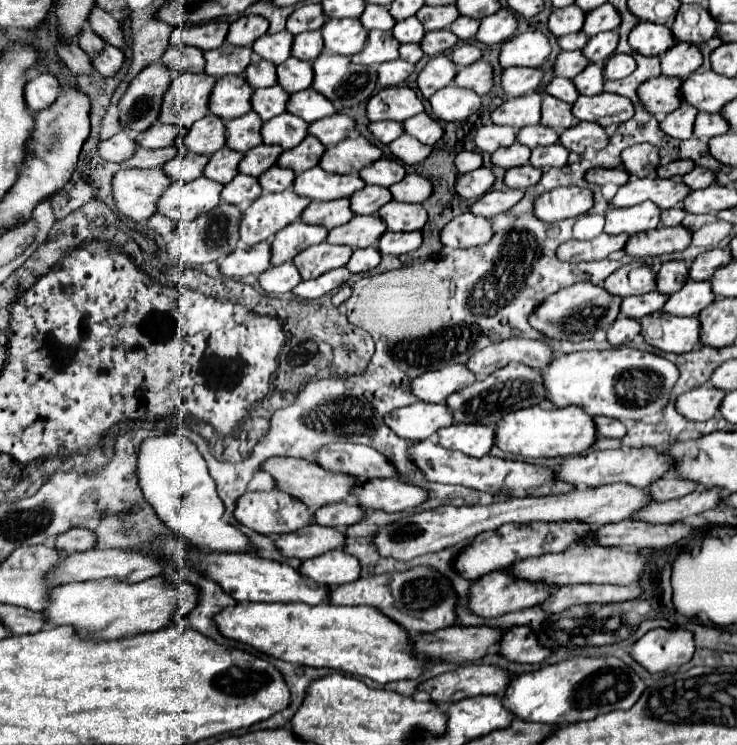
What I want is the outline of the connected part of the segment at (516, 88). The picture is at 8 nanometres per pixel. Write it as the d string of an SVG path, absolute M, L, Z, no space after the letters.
M506 68L502 70L502 90L506 96L516 98L534 92L542 80L542 72L536 68Z

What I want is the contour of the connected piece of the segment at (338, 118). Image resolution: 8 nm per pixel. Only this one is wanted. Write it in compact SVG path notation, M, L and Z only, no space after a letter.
M334 114L310 124L310 136L318 138L324 146L334 146L344 140L354 128L354 120L344 114Z

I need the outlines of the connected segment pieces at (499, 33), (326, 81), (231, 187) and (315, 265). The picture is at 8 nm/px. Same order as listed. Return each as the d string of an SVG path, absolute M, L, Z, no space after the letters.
M500 8L492 16L486 16L480 20L480 28L476 32L476 40L482 44L500 44L506 42L510 36L514 36L518 28L518 22L514 14L508 8Z
M322 52L318 60L312 62L314 68L314 80L312 88L326 96L338 110L352 108L364 100L368 100L374 90L376 90L376 68L374 66L364 66L364 64L354 64L348 56L338 56L338 54L326 54Z
M246 174L234 176L234 180L222 188L222 200L228 204L234 204L234 206L254 202L260 194L262 194L262 188L260 188L258 180L252 176L246 176Z
M322 242L302 250L298 256L294 256L292 264L296 264L302 280L312 280L332 268L344 266L350 260L350 254L352 254L352 248L332 246L328 242Z

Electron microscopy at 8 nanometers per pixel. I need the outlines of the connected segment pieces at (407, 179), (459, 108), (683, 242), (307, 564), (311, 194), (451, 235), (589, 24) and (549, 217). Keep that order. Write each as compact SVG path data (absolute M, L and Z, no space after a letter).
M408 174L398 184L390 186L390 194L392 200L398 202L422 202L432 194L432 184L420 174Z
M446 86L438 90L434 96L430 96L428 102L432 106L434 116L444 122L466 120L480 108L480 96L458 86Z
M658 226L654 228L654 232L638 232L638 236L630 236L624 254L626 258L644 258L682 252L684 248L688 248L690 240L692 232L684 226Z
M330 550L322 556L308 558L300 564L298 572L302 572L302 576L306 576L318 584L326 584L326 586L348 584L348 582L358 580L358 576L360 576L358 560L354 560L354 556L350 556L342 550Z
M314 166L294 178L292 190L298 196L310 200L336 200L336 198L350 198L350 192L364 188L366 184L358 174L340 176L324 172L320 166Z
M464 212L450 220L440 232L440 242L446 248L472 248L482 246L492 238L492 226L486 218Z
M602 4L594 10L590 10L586 14L586 24L582 26L582 32L586 32L586 36L594 36L600 32L608 32L608 30L616 30L620 24L620 16L616 12L616 8L612 4Z
M568 186L544 192L534 202L534 216L542 222L558 222L576 218L592 208L592 192L588 188Z

